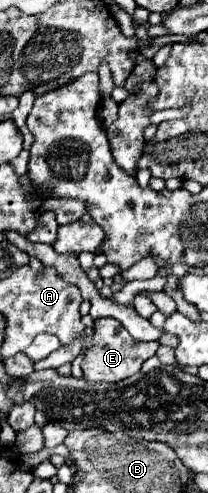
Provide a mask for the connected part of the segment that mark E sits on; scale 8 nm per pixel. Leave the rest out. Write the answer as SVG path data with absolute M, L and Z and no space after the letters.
M101 318L95 322L93 346L85 352L83 358L83 378L87 382L119 382L141 370L141 364L151 358L159 348L159 342L139 342L129 336L121 322L113 318Z

